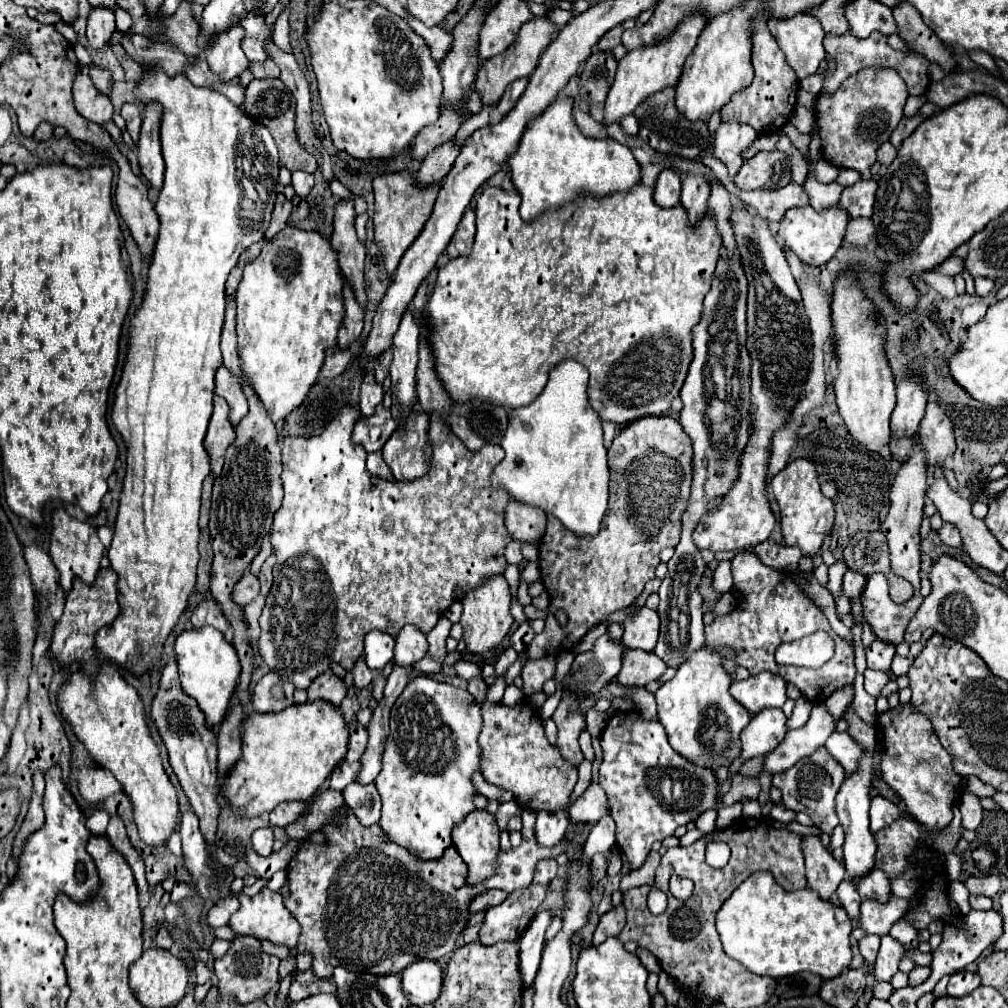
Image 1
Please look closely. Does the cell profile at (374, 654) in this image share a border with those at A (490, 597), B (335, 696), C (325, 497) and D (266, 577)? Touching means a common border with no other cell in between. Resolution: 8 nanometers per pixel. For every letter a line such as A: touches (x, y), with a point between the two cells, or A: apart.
A: apart
B: apart
C: touches (370, 632)
D: apart

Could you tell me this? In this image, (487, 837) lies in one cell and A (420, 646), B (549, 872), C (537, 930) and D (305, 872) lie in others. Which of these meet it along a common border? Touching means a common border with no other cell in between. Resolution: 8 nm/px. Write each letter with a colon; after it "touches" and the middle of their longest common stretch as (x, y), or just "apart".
A: apart
B: apart
C: apart
D: touches (467, 866)

